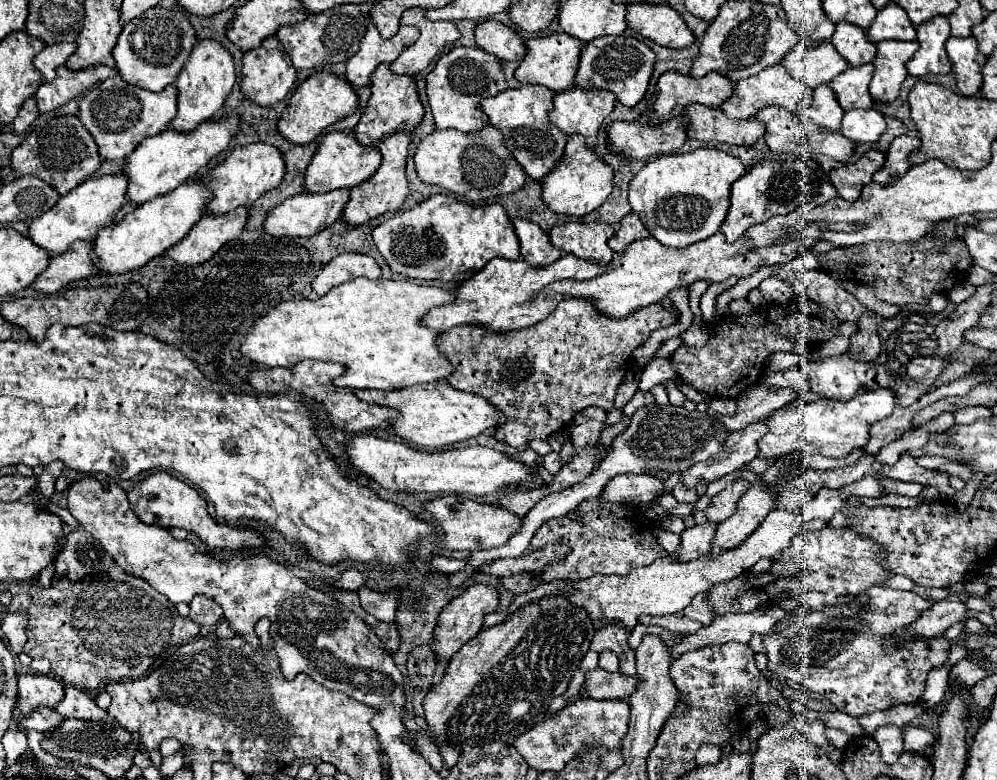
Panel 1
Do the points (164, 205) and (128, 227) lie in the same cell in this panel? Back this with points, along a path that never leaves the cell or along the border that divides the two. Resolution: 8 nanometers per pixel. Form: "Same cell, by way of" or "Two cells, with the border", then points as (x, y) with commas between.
Same cell, by way of (151, 223)

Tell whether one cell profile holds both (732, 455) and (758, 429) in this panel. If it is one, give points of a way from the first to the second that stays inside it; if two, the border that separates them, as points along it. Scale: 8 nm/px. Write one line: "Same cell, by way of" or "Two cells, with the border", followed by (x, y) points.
Same cell, by way of (737, 457)

